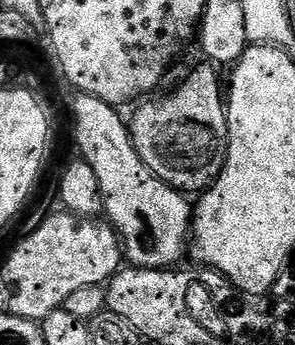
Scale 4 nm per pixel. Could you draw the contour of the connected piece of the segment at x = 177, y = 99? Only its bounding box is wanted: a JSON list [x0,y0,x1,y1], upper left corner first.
[128,61,229,193]

